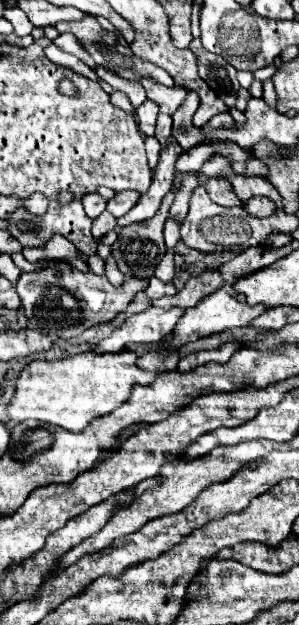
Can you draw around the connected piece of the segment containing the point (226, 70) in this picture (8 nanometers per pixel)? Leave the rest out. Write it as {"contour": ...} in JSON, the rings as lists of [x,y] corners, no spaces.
{"contour":[[[198,38],[192,40],[190,50],[198,58],[200,78],[218,94],[218,98],[224,100],[224,104],[228,108],[232,108],[236,104],[236,92],[240,88],[238,80],[236,80],[236,70],[224,58],[204,50]]]}

